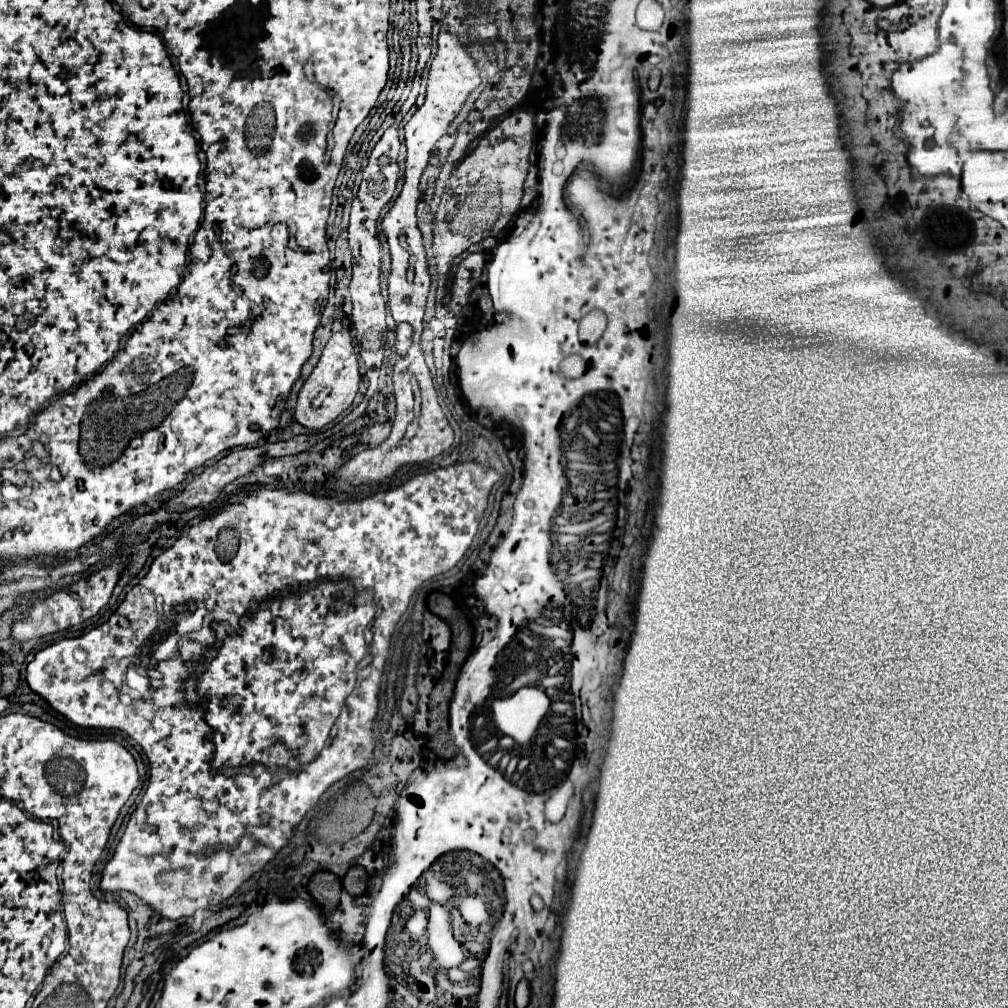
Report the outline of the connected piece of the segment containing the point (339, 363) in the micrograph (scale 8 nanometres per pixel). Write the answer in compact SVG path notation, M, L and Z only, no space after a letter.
M339 331L329 339L317 367L305 379L305 385L299 391L295 419L307 429L315 431L323 429L353 403L359 389L359 381L361 373L359 373L359 359L357 359L357 349L353 345L353 337L349 331Z

